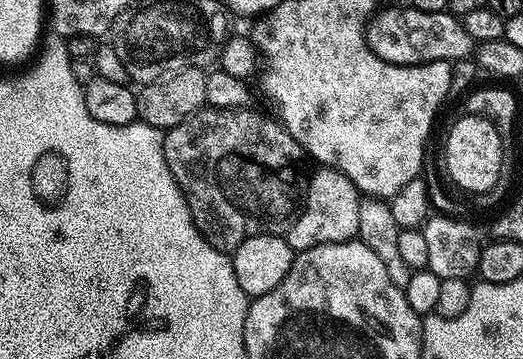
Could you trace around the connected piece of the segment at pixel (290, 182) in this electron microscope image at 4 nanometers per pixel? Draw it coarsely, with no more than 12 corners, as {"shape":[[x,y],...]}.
{"shape":[[205,108],[164,134],[198,232],[283,235],[305,150],[275,117]]}

